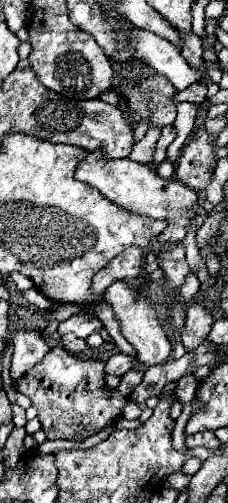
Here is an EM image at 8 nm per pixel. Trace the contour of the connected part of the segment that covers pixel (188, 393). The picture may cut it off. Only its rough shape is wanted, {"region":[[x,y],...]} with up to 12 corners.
{"region":[[184,375],[176,387],[180,403],[194,399],[198,379],[194,375]]}

